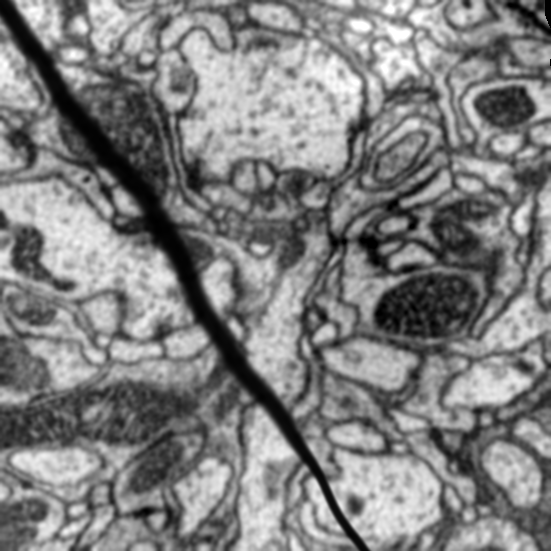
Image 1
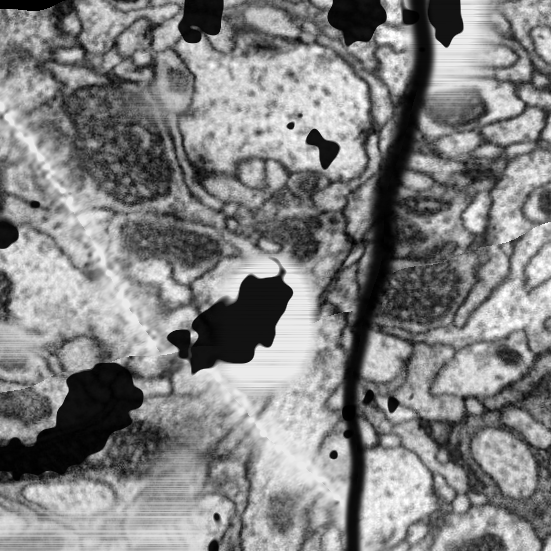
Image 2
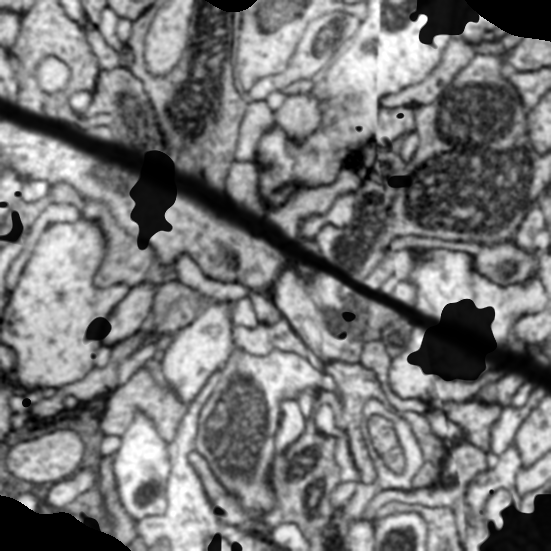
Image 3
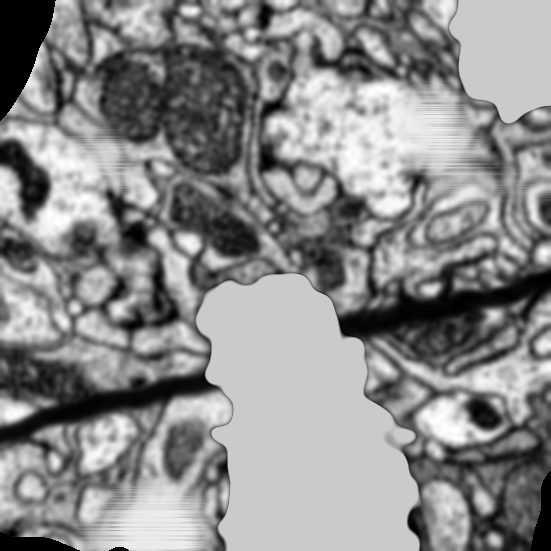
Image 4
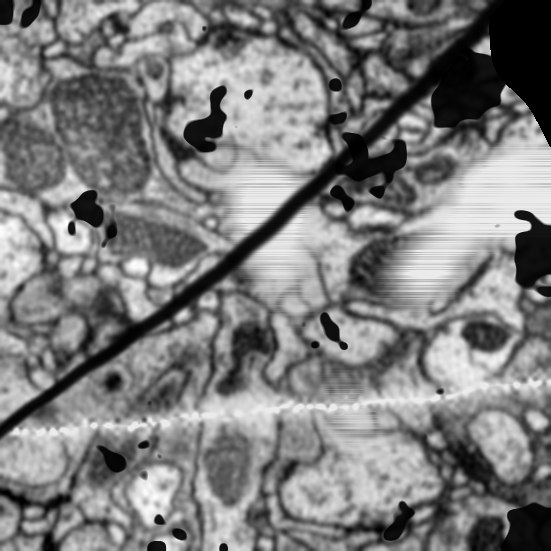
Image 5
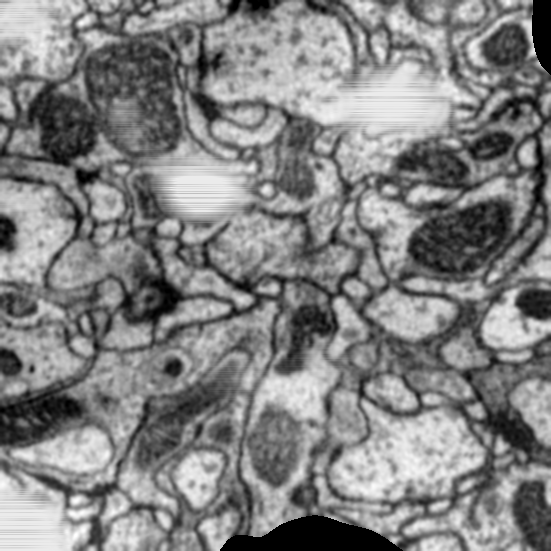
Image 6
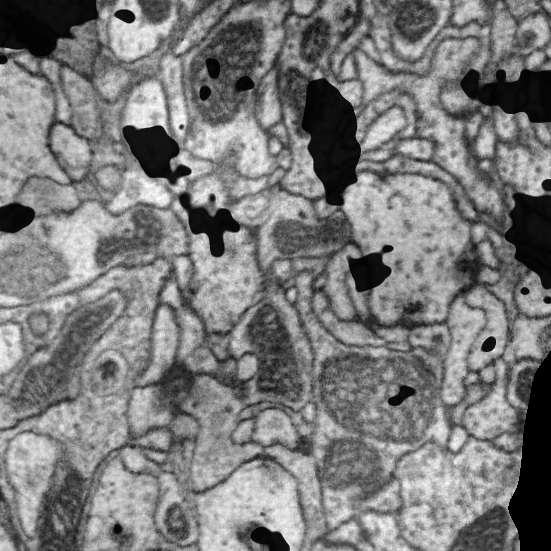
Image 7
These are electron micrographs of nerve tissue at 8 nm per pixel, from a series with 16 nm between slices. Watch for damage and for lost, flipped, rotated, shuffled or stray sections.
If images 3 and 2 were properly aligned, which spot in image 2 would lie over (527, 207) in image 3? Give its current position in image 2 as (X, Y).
(117, 81)

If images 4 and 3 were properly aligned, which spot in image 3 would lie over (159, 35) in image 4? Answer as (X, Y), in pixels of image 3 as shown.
(540, 142)

